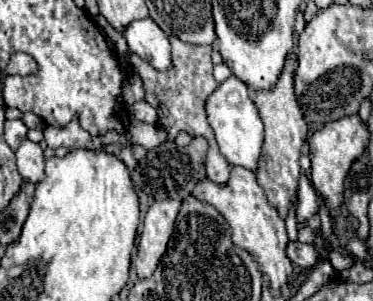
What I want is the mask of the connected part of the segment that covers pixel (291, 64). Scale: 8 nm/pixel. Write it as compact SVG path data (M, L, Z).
M290 53L286 57L286 65L278 77L278 83L270 91L252 91L252 101L258 107L258 113L264 121L264 145L256 169L258 185L266 191L270 203L278 209L282 217L288 213L288 203L296 197L296 183L300 175L300 147L306 143L308 137L308 125L304 121L304 115L298 107L298 101L294 97L294 69L296 69L296 57Z

